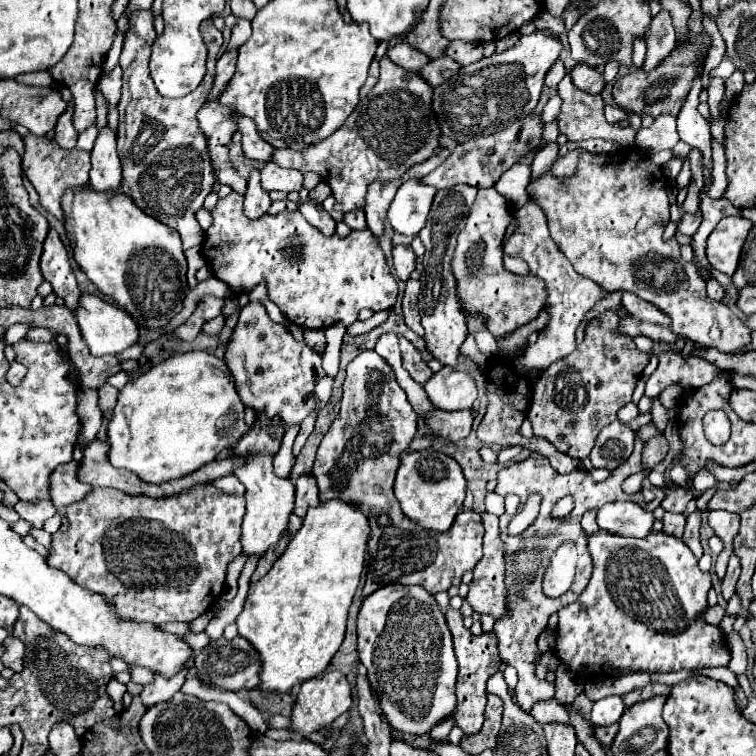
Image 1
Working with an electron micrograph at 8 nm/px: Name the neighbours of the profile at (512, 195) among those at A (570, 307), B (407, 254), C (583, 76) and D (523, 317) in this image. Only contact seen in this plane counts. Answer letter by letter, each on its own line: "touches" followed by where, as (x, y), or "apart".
A: touches (522, 205)
B: apart
C: apart
D: touches (504, 196)

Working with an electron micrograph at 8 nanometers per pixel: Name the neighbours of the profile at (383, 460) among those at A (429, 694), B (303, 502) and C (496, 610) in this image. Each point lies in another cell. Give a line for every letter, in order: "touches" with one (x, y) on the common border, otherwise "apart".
A: touches (402, 584)
B: touches (317, 486)
C: touches (481, 542)

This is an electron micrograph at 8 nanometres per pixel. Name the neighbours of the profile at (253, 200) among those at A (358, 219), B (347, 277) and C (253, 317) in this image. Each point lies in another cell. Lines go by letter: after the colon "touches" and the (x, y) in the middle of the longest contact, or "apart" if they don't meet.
A: apart
B: touches (246, 215)
C: apart

